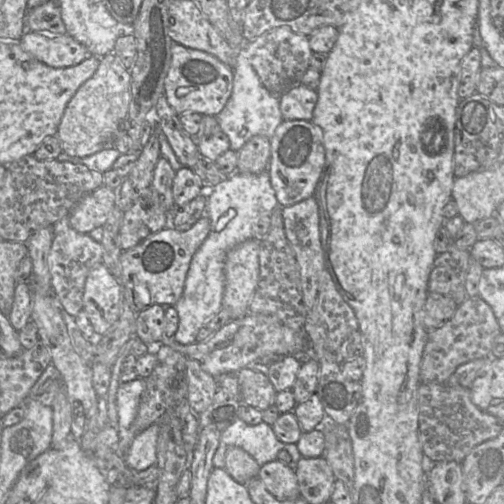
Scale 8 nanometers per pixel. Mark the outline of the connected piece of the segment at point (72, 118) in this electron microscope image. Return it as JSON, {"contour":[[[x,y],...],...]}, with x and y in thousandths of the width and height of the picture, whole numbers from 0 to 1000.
{"contour":[[[226,105],[198,115],[187,149],[159,171],[125,224],[113,274],[125,302],[139,310],[173,312],[226,290],[260,200],[260,145]]]}

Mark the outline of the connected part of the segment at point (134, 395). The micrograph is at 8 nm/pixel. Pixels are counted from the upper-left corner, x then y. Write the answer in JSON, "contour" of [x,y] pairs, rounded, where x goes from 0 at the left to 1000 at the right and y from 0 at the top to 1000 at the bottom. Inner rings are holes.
{"contour":[[[272,750],[252,760],[240,760],[232,776],[232,815],[234,815],[232,855],[236,863],[236,887],[246,897],[248,915],[250,915],[252,893],[258,889],[262,875],[270,867],[268,861],[260,857],[260,843],[272,825],[280,786],[286,774],[288,774],[288,752]]]}

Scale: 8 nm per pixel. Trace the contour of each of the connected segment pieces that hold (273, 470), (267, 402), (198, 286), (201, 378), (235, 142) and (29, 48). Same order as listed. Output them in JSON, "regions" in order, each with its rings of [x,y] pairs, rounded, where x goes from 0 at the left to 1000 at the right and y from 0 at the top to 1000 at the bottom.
{"regions":[[[[554,913],[532,917],[516,927],[512,948],[550,992],[585,992],[595,986],[585,935]]],[[[480,730],[470,740],[476,798],[518,815],[546,804],[550,776],[532,744],[498,730]]],[[[532,337],[514,345],[466,341],[413,377],[407,427],[417,435],[419,458],[385,504],[369,548],[363,583],[341,607],[355,629],[355,647],[345,665],[347,677],[363,685],[391,679],[395,655],[442,611],[444,534],[452,500],[466,488],[500,474],[502,452],[514,435],[538,427],[552,409]]],[[[371,714],[367,734],[371,758],[371,794],[383,817],[391,823],[407,815],[423,798],[435,766],[429,750],[407,738],[395,718]]],[[[484,95],[470,97],[468,127],[462,139],[458,190],[440,220],[429,228],[438,258],[452,270],[456,298],[472,302],[506,268],[540,274],[550,252],[563,240],[556,218],[556,190],[536,185],[486,113]]],[[[50,63],[38,89],[50,103],[105,135],[149,131],[183,111],[165,87],[135,65]]]]}

